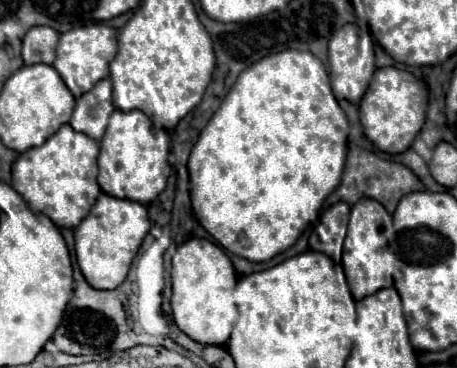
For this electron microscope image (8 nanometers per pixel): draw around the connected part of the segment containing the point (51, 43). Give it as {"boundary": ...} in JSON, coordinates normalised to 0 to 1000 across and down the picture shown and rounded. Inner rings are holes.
{"boundary":[[[74,71],[61,82],[53,98],[48,120],[48,158],[53,174],[114,174],[118,168],[118,141],[127,120],[127,87],[114,82],[109,71]]]}

